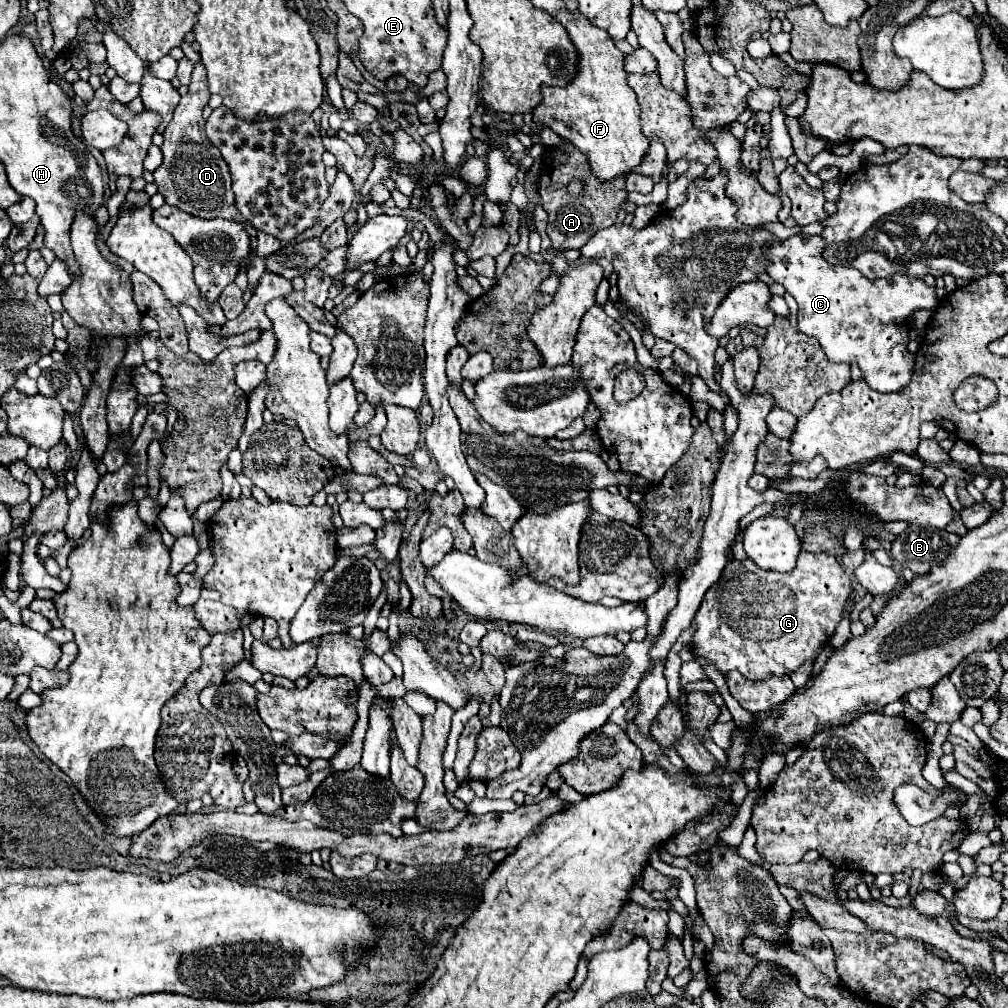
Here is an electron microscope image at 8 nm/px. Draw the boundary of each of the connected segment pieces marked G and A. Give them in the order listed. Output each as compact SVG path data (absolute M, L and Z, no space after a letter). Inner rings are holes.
M800 553L798 565L792 573L764 571L746 561L732 561L722 571L718 583L706 591L700 609L696 611L696 631L692 635L692 653L696 659L708 659L722 675L740 671L746 679L768 679L772 675L788 675L804 661L812 661L820 649L830 641L834 629L842 619L842 607L852 591L850 575L842 569L836 557L826 553Z
M562 143L556 147L546 147L542 155L540 175L538 175L538 193L542 197L542 207L548 213L548 237L552 239L554 249L580 249L586 241L600 229L606 229L616 223L616 213L620 205L626 201L626 175L620 179L610 179L608 183L598 183L588 167L588 159L584 153L576 151L572 143ZM572 177L580 177L586 181L586 193L580 199L568 199L566 185Z

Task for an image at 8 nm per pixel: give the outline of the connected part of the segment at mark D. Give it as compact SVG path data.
M196 65L192 73L192 83L188 85L188 93L180 99L172 123L164 131L164 163L154 171L154 183L158 191L164 195L168 205L174 205L194 217L202 219L234 219L246 223L246 219L236 211L234 193L232 193L232 179L226 161L222 159L220 151L208 141L204 135L204 117L202 109L208 105L210 91L206 83L206 69L204 65Z

